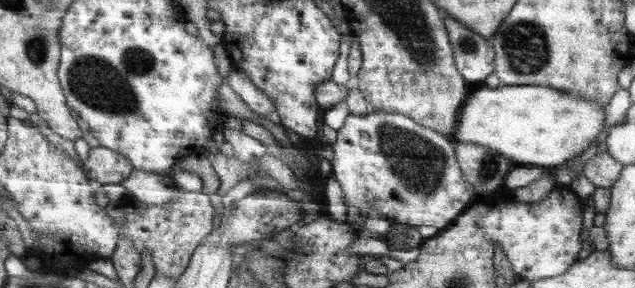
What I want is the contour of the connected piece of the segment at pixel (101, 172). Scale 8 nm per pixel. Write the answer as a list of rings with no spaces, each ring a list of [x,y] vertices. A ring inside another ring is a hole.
[[[91,146],[89,156],[83,161],[83,170],[104,184],[121,184],[134,171],[131,162],[122,154],[104,146]]]

